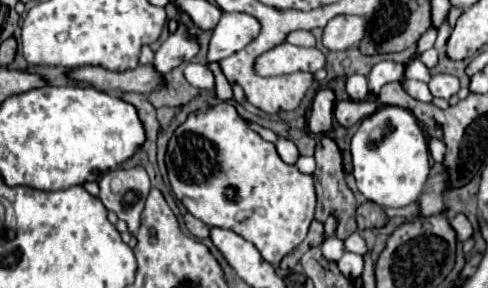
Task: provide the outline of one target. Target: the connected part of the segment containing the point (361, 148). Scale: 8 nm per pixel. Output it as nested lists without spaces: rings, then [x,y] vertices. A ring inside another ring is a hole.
[[[380,107],[376,113],[366,117],[350,143],[354,161],[354,179],[360,193],[378,203],[380,207],[406,207],[416,203],[430,173],[428,139],[408,109],[402,107]]]

